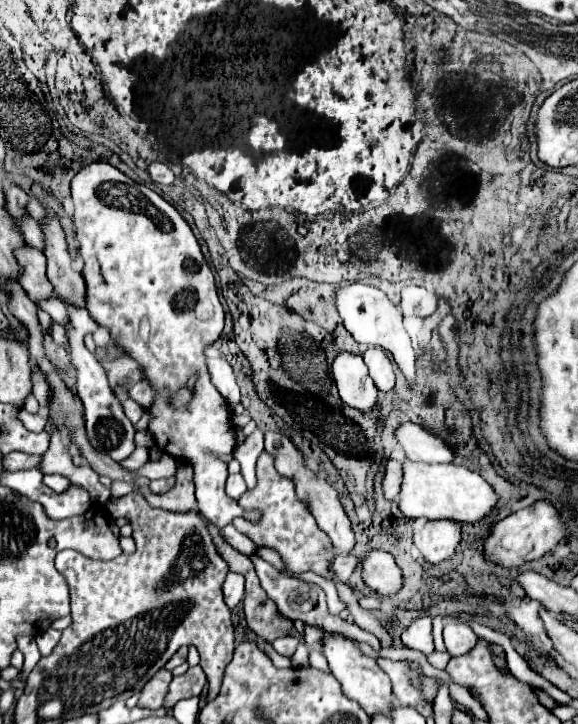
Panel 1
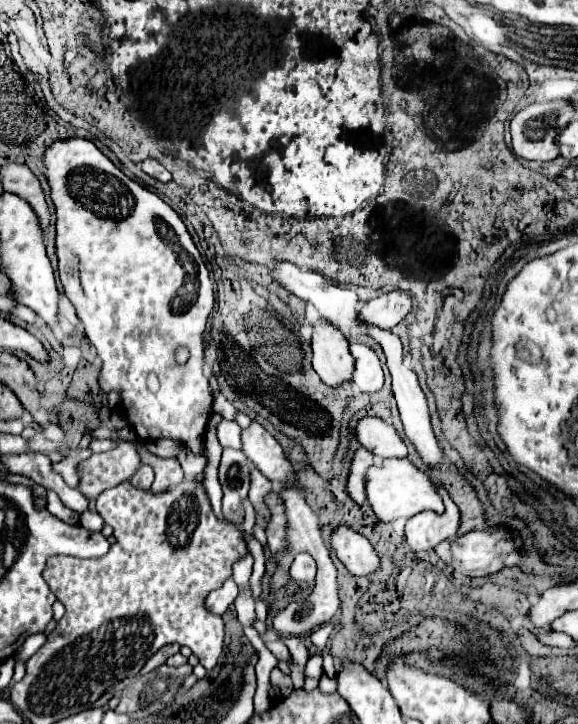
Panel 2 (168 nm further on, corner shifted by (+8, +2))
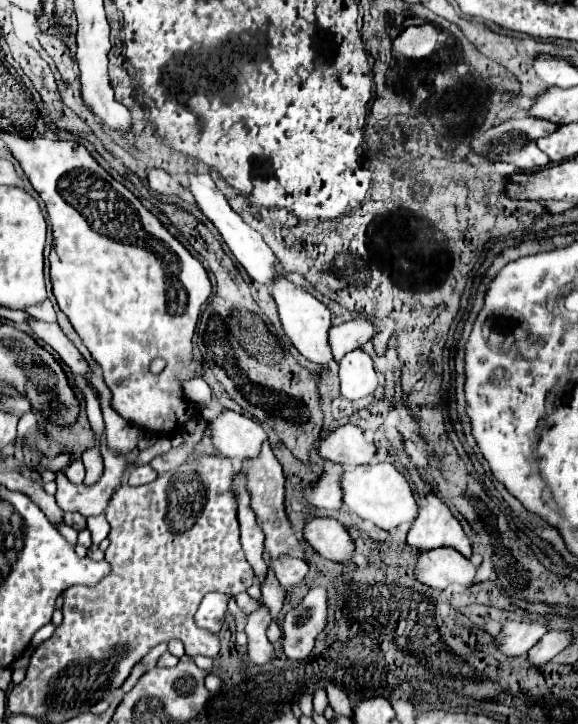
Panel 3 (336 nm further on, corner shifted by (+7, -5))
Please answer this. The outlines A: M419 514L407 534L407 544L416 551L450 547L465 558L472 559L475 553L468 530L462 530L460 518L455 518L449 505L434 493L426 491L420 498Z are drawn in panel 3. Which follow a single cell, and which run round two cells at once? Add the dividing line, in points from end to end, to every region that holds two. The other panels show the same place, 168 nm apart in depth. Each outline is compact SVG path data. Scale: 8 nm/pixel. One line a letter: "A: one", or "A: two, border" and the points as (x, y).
A: one

